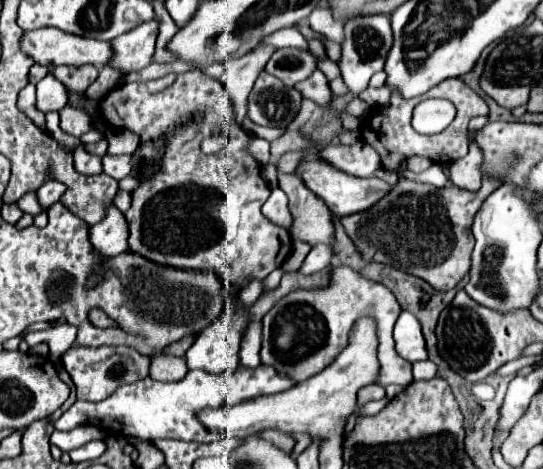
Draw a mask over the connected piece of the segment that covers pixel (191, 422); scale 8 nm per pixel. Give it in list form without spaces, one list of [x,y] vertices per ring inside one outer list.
[[[260,363],[256,369],[248,369],[244,365],[240,365],[236,371],[232,373],[206,373],[206,371],[188,371],[188,375],[182,381],[176,383],[162,383],[162,381],[154,381],[152,377],[140,379],[136,383],[130,385],[122,385],[118,391],[114,391],[114,395],[106,397],[100,403],[90,403],[90,401],[76,401],[54,425],[58,431],[70,431],[76,425],[96,425],[102,431],[110,433],[110,435],[120,435],[120,437],[140,437],[144,441],[156,441],[156,439],[180,439],[180,441],[194,441],[194,443],[212,443],[220,439],[218,431],[208,431],[200,419],[198,413],[210,407],[222,407],[222,405],[238,405],[242,401],[250,401],[262,395],[272,395],[272,393],[280,393],[280,391],[288,391],[296,385],[296,381],[282,377],[272,365],[264,365]]]

